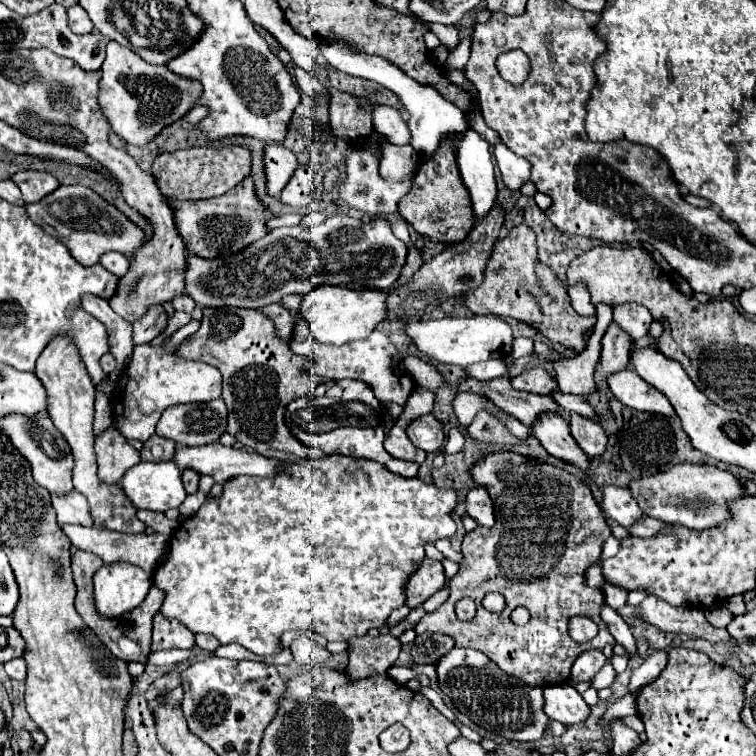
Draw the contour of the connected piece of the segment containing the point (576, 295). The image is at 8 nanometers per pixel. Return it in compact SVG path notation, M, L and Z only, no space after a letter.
M584 284L568 286L568 296L570 296L572 306L576 308L576 312L580 312L582 316L588 316L588 318L596 318L596 308L590 302L590 294L588 294Z

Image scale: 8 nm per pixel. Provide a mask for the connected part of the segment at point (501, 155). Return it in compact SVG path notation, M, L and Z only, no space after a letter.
M496 142L494 156L502 172L502 180L510 190L520 190L530 180L530 162L522 160L520 156L514 156L514 152L506 148L506 144Z

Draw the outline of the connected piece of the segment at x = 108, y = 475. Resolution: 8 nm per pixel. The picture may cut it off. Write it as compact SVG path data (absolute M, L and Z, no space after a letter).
M112 428L96 438L94 450L98 458L98 478L106 484L118 484L122 474L140 462L140 452L134 450L126 438Z

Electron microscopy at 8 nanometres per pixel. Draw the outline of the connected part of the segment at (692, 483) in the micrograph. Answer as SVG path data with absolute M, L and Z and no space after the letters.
M678 464L668 472L640 478L630 484L632 496L638 500L646 516L664 520L668 524L682 524L692 530L706 530L730 518L728 504L744 496L744 484L730 472L708 464Z

